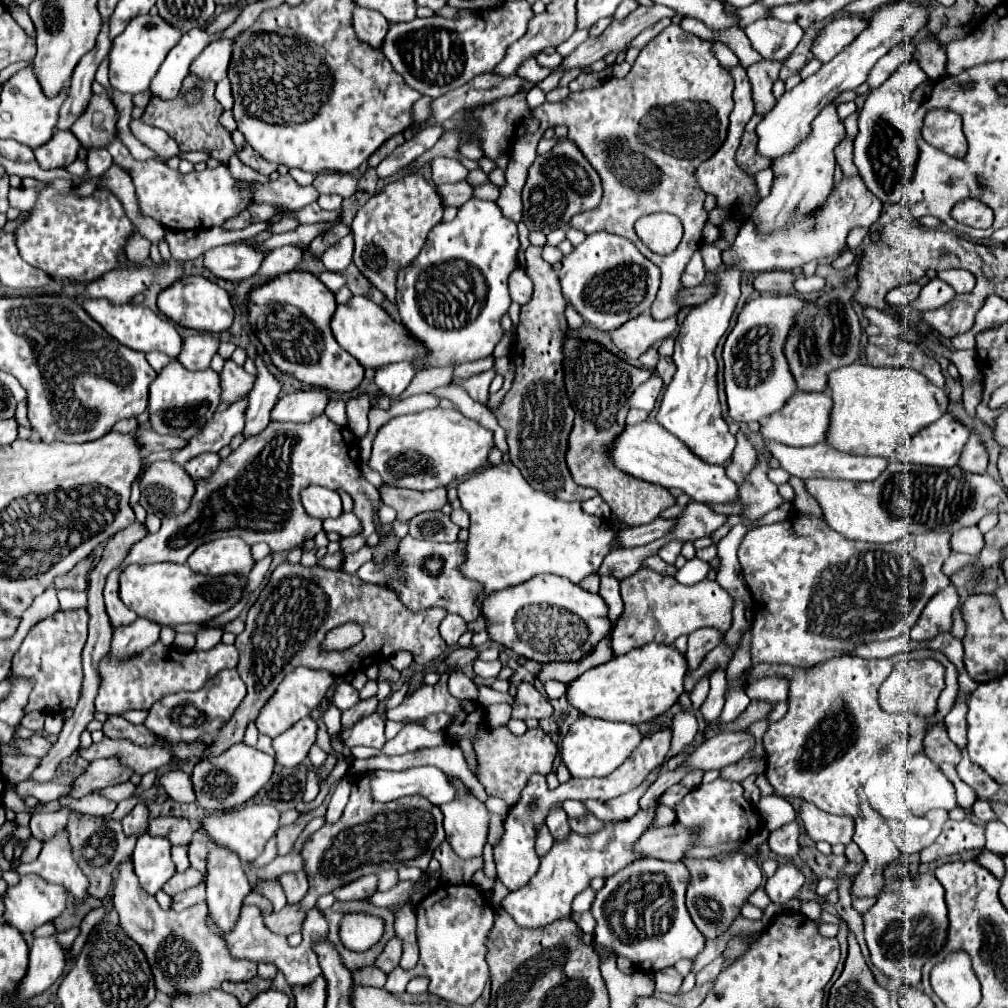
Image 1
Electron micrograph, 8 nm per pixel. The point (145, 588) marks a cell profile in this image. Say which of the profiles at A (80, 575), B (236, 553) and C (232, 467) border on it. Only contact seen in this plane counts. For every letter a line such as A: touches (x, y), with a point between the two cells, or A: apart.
A: apart
B: touches (213, 575)
C: touches (139, 564)

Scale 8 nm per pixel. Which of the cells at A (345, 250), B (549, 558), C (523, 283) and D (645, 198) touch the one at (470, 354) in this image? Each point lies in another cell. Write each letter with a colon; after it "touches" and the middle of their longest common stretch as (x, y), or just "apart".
A: apart
B: apart
C: touches (507, 283)
D: touches (504, 214)

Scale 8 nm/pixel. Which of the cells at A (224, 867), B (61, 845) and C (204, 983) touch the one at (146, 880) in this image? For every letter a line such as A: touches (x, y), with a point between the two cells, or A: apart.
A: apart
B: apart
C: touches (138, 879)

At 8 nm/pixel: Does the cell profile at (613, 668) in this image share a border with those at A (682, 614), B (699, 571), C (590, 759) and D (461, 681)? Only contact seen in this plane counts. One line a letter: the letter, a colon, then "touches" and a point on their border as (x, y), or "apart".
A: touches (643, 645)
B: apart
C: touches (609, 720)
D: apart

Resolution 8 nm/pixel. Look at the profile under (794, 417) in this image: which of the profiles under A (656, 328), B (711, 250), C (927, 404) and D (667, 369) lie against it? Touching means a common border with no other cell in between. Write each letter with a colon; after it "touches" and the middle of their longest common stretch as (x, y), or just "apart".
A: apart
B: apart
C: touches (829, 414)
D: apart

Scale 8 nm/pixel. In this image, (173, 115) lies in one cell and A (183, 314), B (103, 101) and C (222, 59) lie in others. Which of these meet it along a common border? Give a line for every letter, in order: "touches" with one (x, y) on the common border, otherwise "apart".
A: apart
B: apart
C: touches (210, 79)

